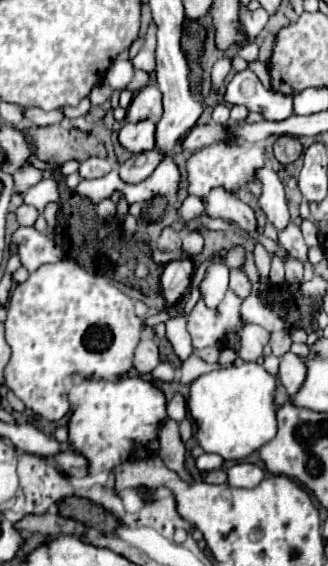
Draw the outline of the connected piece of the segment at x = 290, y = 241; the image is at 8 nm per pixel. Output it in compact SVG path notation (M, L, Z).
M290 222L286 228L278 230L278 242L280 242L280 246L284 246L290 252L290 256L294 256L298 260L306 260L308 246L304 244L302 232L294 222Z

